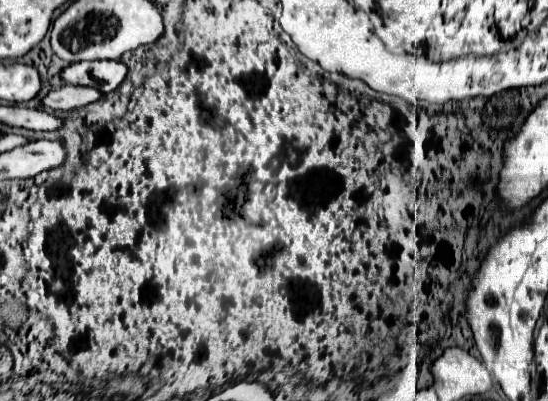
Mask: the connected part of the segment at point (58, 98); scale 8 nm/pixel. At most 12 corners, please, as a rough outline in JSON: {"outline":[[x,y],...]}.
{"outline":[[63,85],[51,91],[41,109],[73,111],[101,97],[97,89]]}

